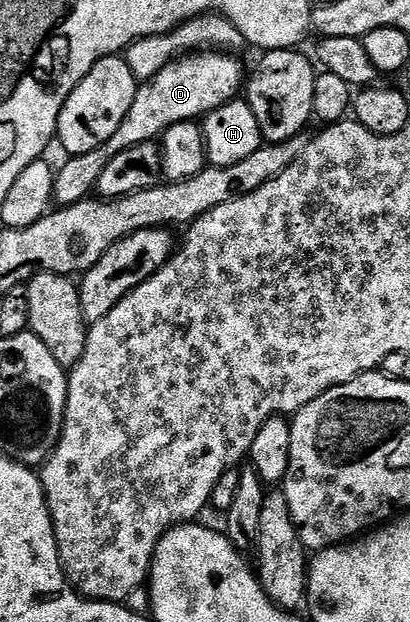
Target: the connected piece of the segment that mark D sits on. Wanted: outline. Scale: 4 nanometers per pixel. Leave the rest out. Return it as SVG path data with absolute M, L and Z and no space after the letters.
M198 51L176 58L150 80L143 82L135 93L130 114L122 121L114 135L102 146L82 156L71 156L63 167L57 170L55 195L57 206L76 205L85 200L94 190L102 171L115 156L140 142L157 140L174 123L199 120L226 102L237 98L239 87L244 83L241 63L231 54L222 51Z

